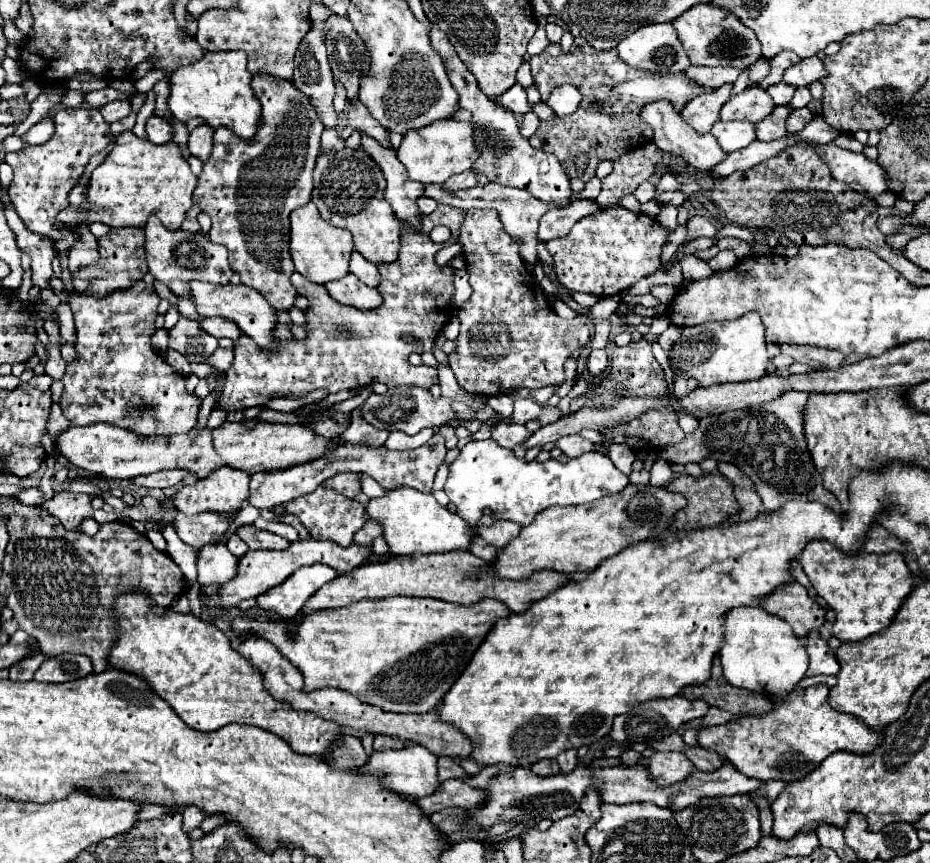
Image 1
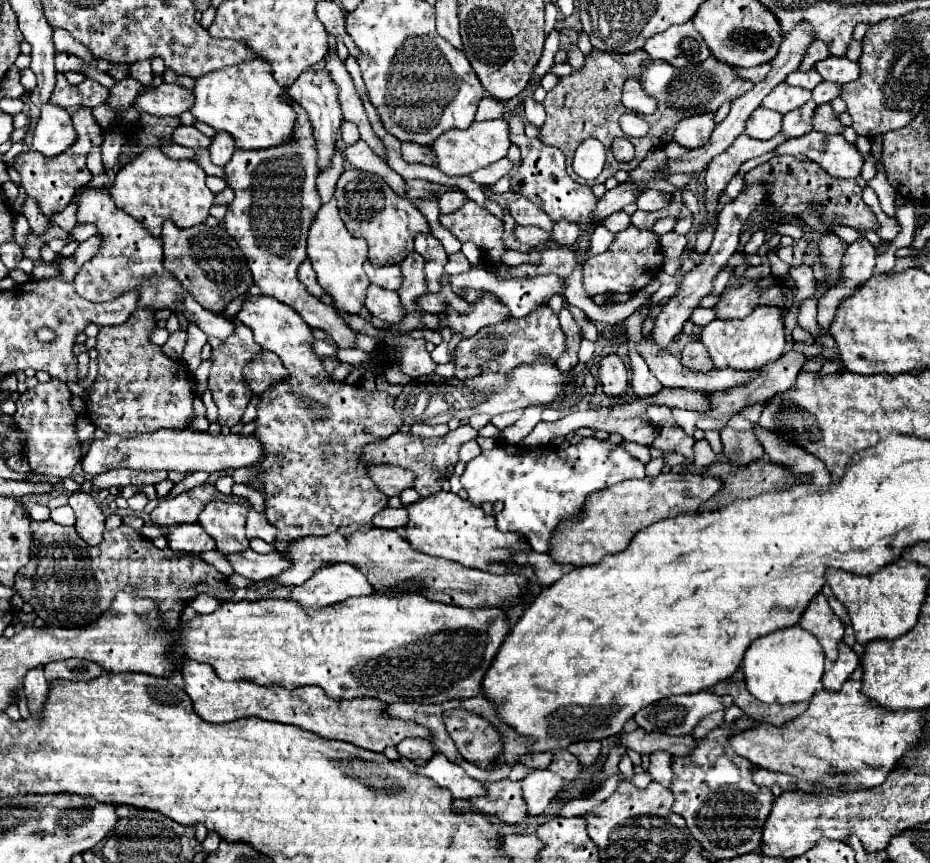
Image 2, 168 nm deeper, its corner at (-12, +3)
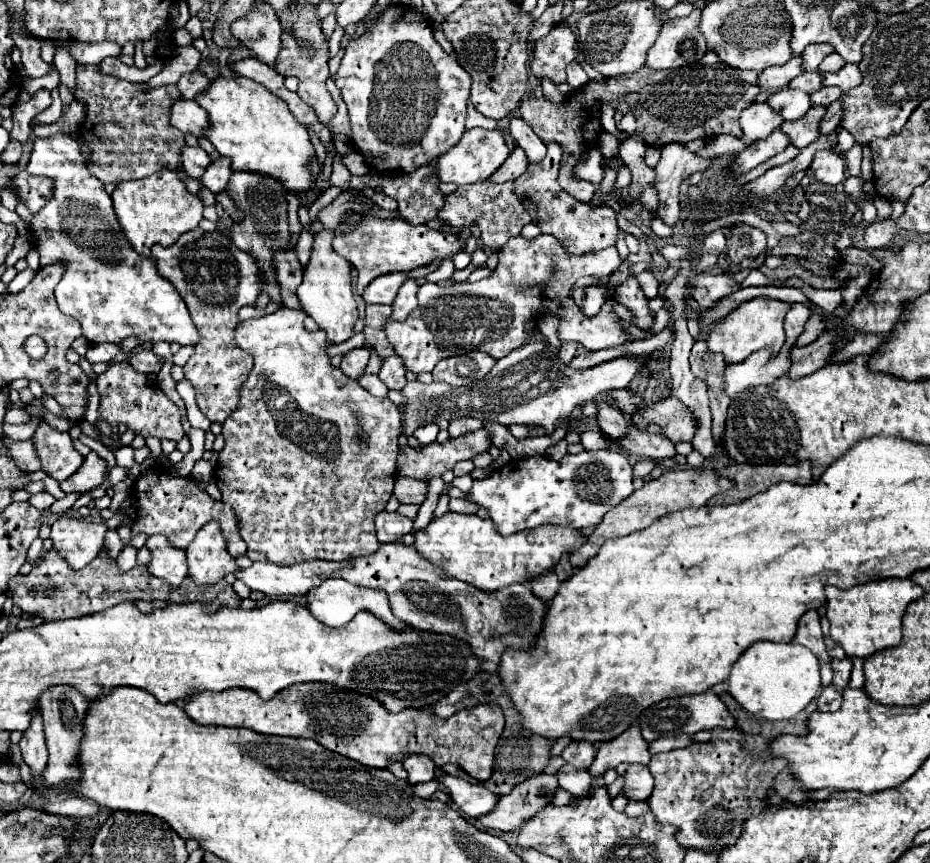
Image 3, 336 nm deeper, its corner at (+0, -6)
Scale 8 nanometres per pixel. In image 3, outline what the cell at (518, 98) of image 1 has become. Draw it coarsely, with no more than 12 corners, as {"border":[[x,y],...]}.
{"border":[[511,118],[509,134],[531,164],[545,158],[543,140],[523,118]]}

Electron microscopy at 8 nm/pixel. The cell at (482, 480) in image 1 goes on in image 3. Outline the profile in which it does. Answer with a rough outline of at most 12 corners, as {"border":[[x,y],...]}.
{"border":[[617,450],[517,458],[469,500],[499,532],[597,526],[633,494]]}

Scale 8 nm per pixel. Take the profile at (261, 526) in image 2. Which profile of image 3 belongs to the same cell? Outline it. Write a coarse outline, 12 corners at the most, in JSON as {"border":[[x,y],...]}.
{"border":[[155,468],[133,484],[133,534],[187,550],[211,520],[247,554],[235,512],[191,476]]}

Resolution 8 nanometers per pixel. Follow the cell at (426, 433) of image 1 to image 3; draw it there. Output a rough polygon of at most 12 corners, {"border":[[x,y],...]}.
{"border":[[437,424],[417,428],[413,432],[421,444],[435,442]]}

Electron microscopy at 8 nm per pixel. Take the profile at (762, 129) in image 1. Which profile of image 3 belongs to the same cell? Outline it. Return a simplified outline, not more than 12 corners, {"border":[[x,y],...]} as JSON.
{"border":[[813,106],[803,120],[785,122],[783,132],[797,148],[819,138],[825,106]]}

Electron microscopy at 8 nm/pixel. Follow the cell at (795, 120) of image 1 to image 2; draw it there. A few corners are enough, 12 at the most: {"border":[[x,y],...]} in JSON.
{"border":[[829,103],[819,105],[813,115],[813,129],[841,133],[839,115]]}

